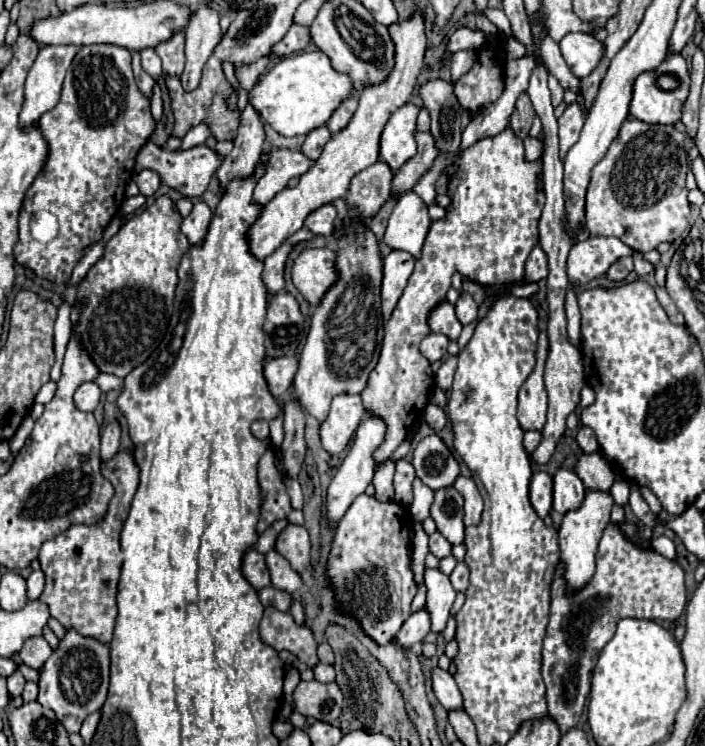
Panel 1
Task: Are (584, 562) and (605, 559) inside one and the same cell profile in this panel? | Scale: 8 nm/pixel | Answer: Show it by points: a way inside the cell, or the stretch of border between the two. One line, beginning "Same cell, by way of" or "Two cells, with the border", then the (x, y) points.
Two cells, with the border (580, 590), (587, 586), (588, 582), (594, 577), (596, 554), (604, 532)

